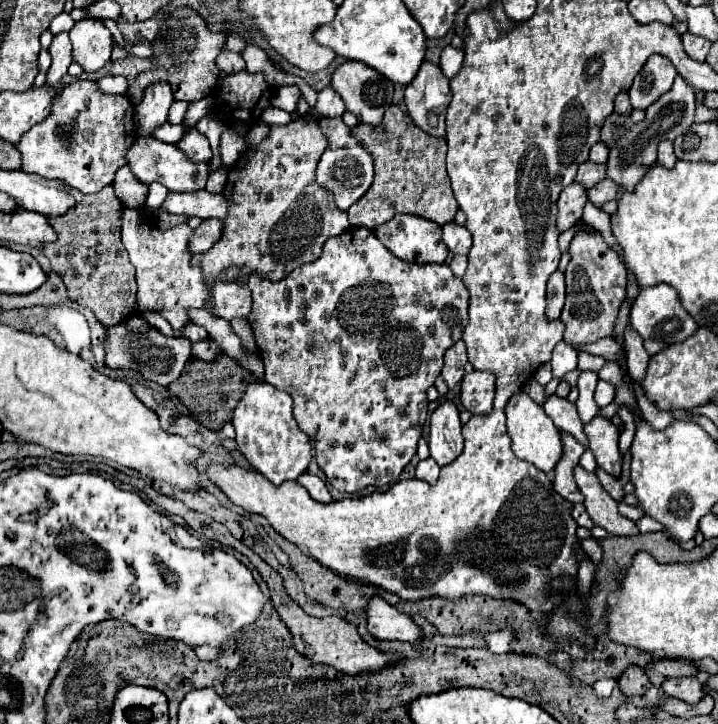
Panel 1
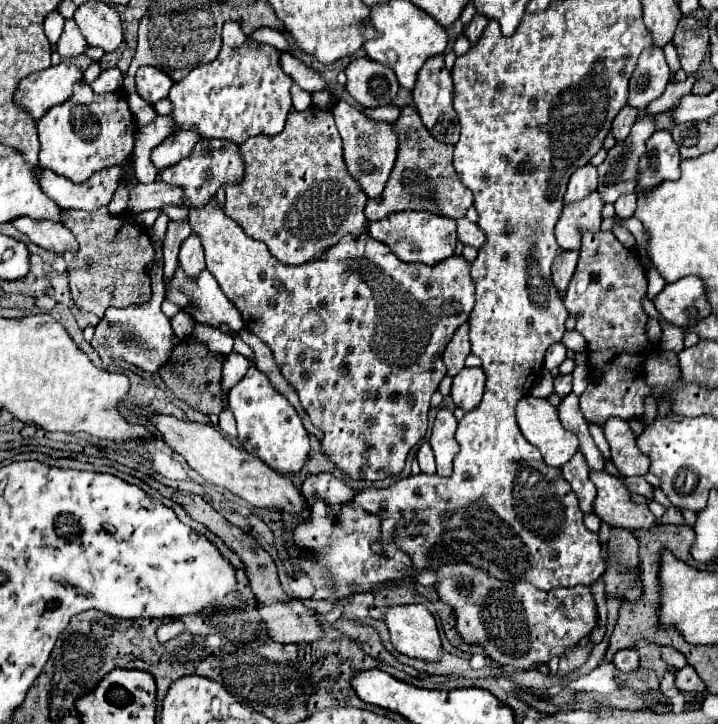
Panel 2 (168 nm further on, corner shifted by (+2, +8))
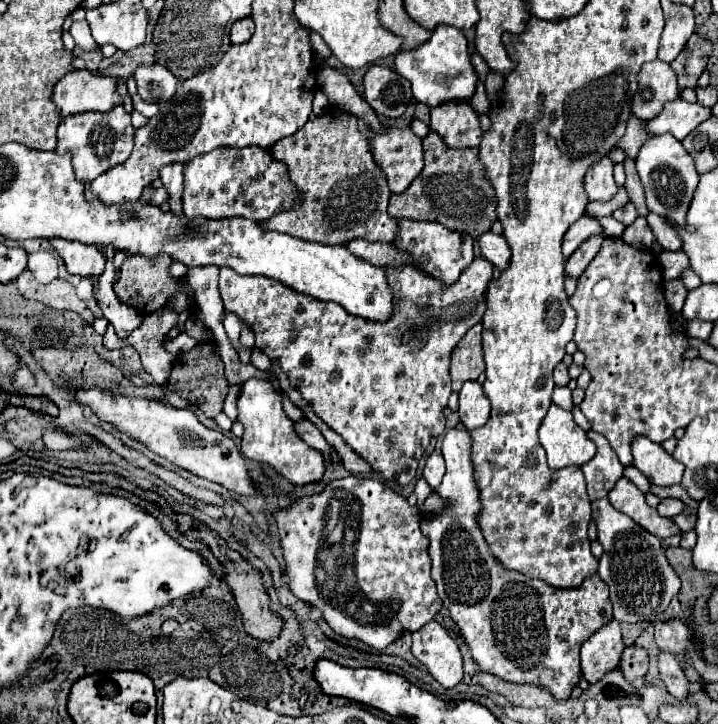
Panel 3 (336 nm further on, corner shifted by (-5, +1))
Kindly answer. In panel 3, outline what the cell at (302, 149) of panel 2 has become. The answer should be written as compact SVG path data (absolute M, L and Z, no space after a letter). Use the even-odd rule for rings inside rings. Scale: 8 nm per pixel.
M333 108L309 120L299 132L279 140L271 148L271 154L289 166L289 178L303 192L305 200L299 210L285 210L261 222L263 228L333 246L347 244L355 238L369 242L397 240L399 224L387 214L391 198L387 176L375 164L369 140L359 132L353 114Z

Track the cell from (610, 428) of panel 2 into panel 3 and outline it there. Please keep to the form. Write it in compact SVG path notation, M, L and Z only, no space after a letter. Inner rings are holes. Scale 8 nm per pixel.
M643 436L633 442L635 466L651 480L655 486L675 486L681 484L683 464L675 462L671 454L665 452L661 444L655 444Z

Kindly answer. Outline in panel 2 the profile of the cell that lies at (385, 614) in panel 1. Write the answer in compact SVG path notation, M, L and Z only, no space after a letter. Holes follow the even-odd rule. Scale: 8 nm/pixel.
M394 605L382 615L396 651L424 661L440 659L440 637L432 613L424 605Z

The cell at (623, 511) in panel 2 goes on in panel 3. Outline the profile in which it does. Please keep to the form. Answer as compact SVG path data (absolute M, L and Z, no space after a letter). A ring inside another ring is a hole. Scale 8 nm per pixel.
M621 478L607 498L619 512L627 514L631 520L635 520L639 526L659 538L667 538L681 532L671 518L659 516L657 510L649 506L645 502L645 494L627 478Z

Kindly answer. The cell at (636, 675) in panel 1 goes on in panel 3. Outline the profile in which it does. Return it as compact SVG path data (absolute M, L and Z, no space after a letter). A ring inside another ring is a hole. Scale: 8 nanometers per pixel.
M627 646L621 654L621 662L619 662L619 670L623 672L623 676L631 682L645 678L649 668L649 658L647 658L647 650L641 646Z

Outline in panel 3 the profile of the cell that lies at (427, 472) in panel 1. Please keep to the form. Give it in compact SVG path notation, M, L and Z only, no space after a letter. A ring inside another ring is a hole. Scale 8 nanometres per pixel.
M433 452L429 458L427 458L427 464L425 464L425 470L423 470L423 478L427 480L427 484L431 488L437 488L441 484L441 478L445 474L445 460L443 460L443 454L441 452Z

